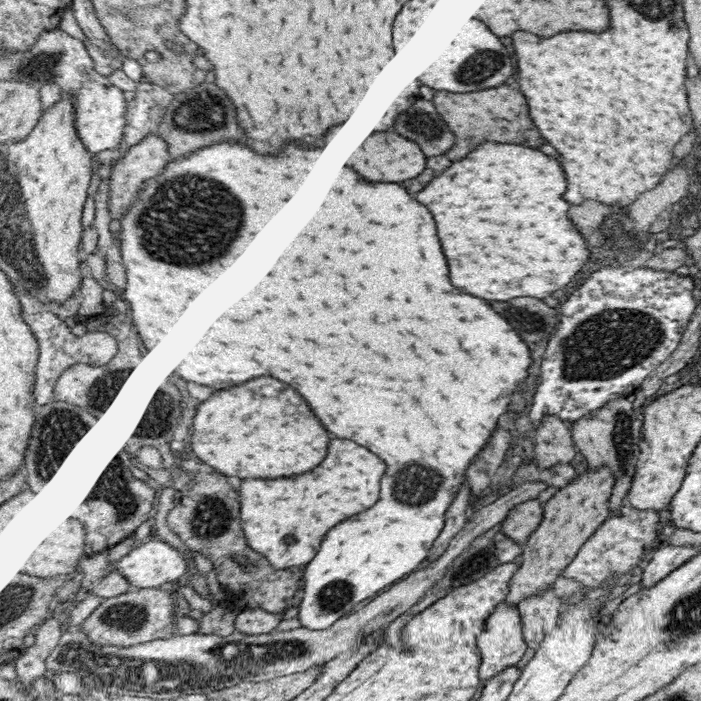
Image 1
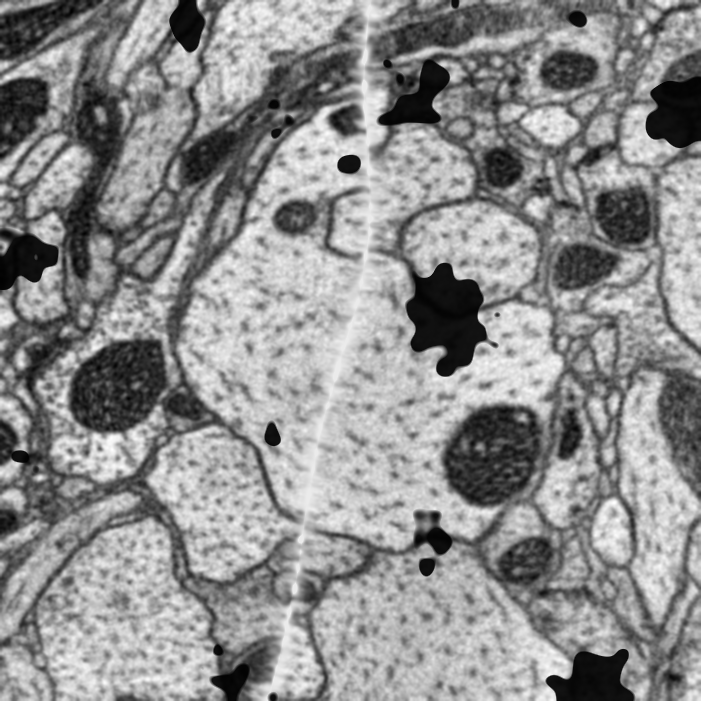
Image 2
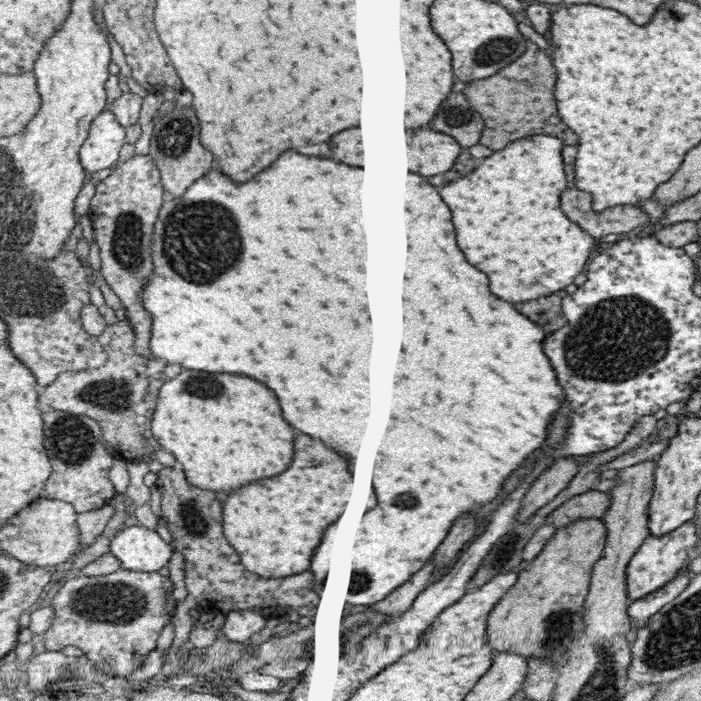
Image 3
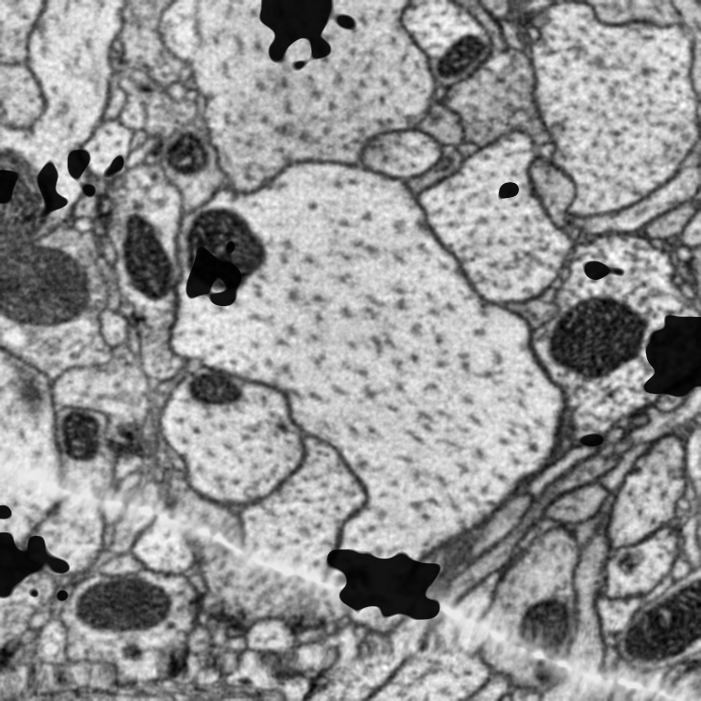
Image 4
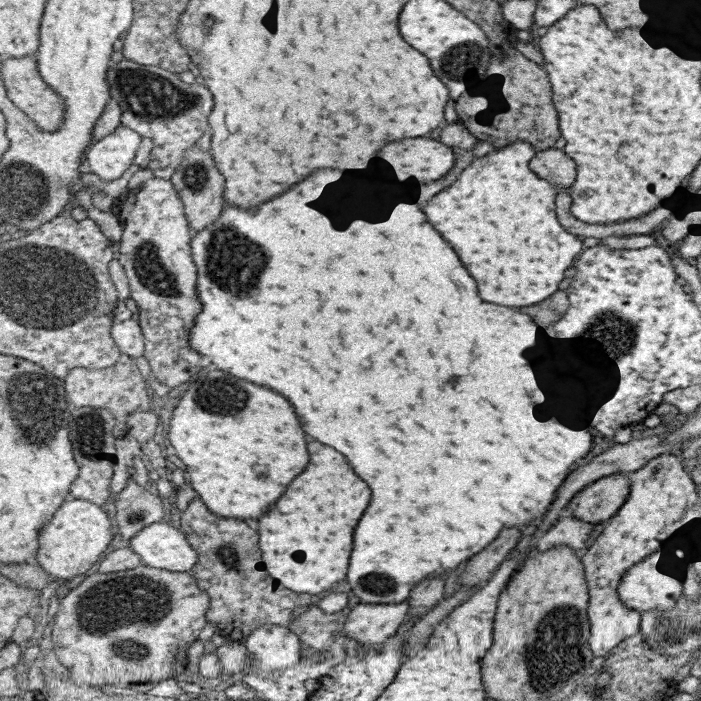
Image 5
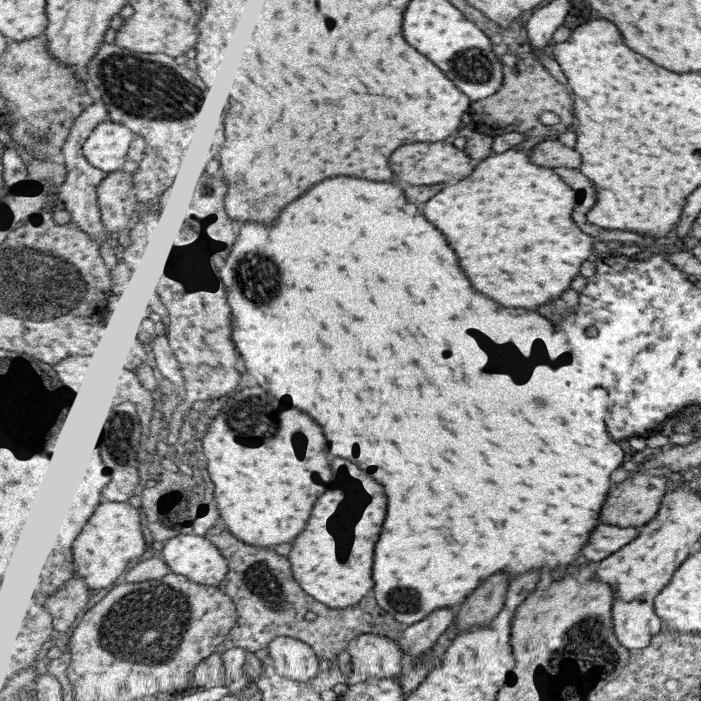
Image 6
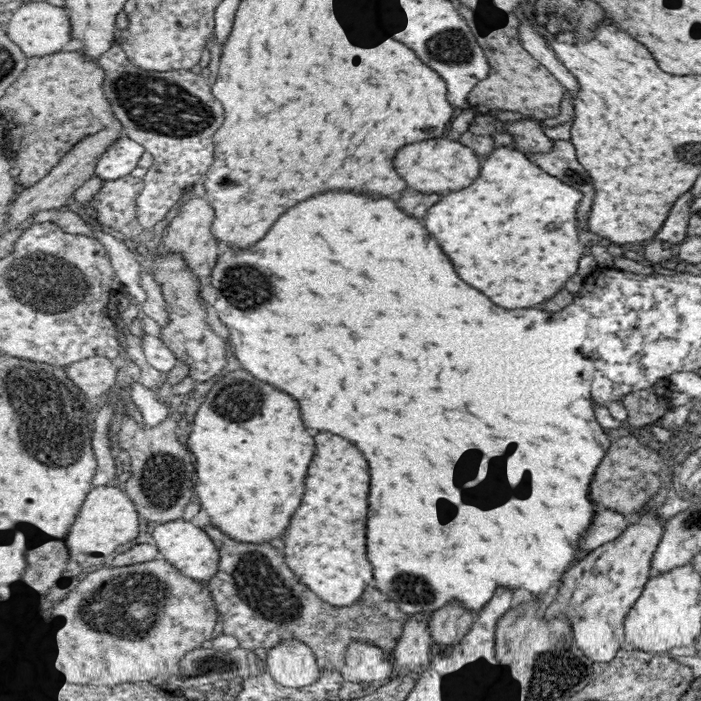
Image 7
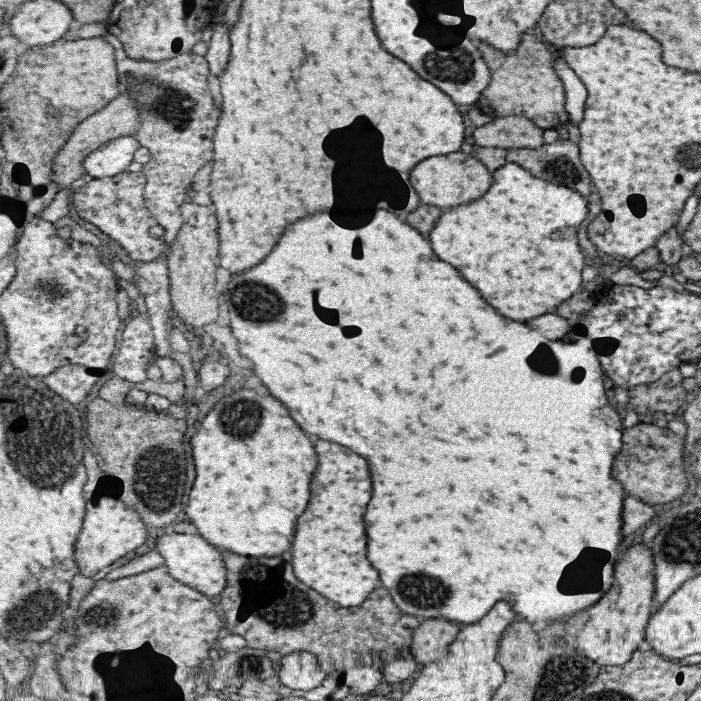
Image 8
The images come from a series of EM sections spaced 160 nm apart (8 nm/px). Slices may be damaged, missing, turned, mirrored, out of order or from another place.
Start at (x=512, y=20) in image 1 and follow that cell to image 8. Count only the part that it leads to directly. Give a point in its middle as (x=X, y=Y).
(x=700, y=29)

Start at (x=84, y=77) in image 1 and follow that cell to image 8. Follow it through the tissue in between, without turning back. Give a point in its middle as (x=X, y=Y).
(x=113, y=158)

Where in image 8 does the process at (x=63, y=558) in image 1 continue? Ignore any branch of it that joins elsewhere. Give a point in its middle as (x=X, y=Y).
(x=114, y=529)

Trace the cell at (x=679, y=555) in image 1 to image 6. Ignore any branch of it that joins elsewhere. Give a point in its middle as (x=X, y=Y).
(x=642, y=568)

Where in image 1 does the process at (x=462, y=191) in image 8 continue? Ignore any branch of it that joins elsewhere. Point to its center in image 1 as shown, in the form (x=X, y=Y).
(x=387, y=156)

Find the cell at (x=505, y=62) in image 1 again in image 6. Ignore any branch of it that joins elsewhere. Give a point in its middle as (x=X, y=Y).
(x=434, y=26)

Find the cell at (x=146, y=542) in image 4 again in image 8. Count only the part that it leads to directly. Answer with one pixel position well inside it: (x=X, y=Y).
(x=190, y=558)

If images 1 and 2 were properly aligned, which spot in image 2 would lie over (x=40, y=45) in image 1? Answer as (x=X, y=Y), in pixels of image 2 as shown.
(x=696, y=614)

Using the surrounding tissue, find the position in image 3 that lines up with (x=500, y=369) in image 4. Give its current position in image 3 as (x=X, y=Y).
(x=521, y=372)

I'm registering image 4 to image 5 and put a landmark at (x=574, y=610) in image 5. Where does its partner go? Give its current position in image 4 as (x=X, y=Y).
(x=569, y=608)

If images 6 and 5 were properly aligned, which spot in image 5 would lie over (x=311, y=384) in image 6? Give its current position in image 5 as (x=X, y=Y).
(x=289, y=372)

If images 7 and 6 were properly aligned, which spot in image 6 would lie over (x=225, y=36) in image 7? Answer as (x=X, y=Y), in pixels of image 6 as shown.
(x=216, y=19)

